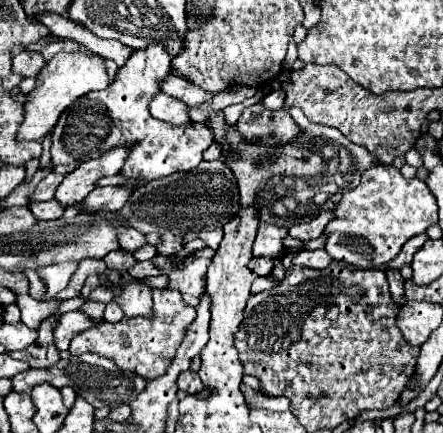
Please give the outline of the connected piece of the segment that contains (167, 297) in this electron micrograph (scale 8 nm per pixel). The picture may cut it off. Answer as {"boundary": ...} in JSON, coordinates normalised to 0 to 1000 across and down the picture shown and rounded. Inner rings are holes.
{"boundary":[[[343,670],[352,734],[280,734],[266,748],[230,744],[217,758],[190,762],[158,790],[158,818],[226,818],[248,827],[275,859],[293,855],[330,878],[357,873],[357,864],[370,864],[384,850],[384,836],[393,831],[393,818],[402,799],[411,794],[411,781],[420,776],[420,753],[438,739],[442,716],[420,707],[411,684],[388,670]]]}

